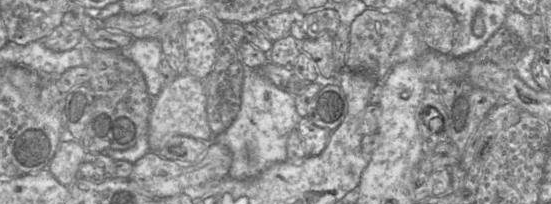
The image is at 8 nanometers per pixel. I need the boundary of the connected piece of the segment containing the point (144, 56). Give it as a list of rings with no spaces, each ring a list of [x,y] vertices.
[[[134,39],[130,46],[119,50],[141,70],[150,96],[158,96],[162,90],[160,63],[163,58],[158,39]]]

